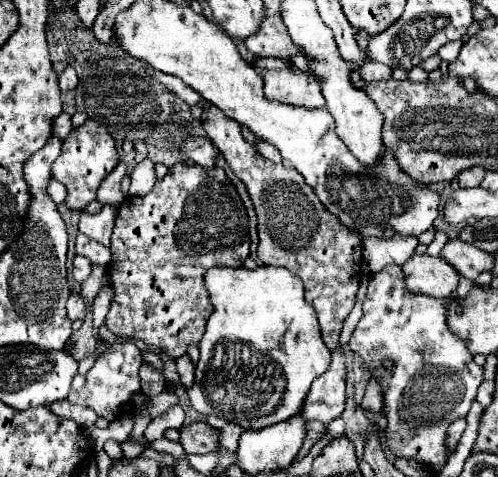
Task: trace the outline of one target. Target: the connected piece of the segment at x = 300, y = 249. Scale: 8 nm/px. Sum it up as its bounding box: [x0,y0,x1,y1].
[203,105,361,351]

